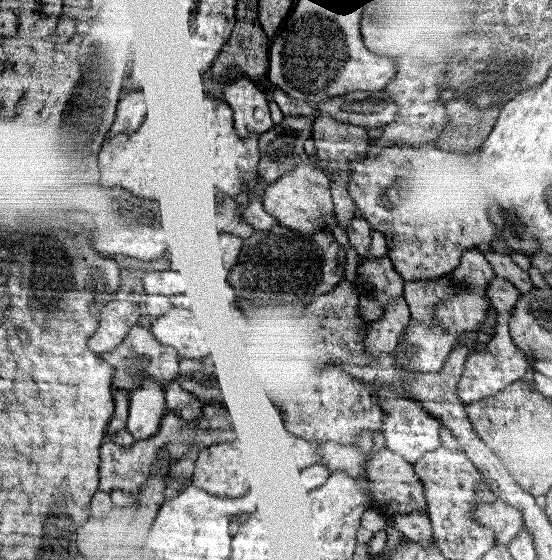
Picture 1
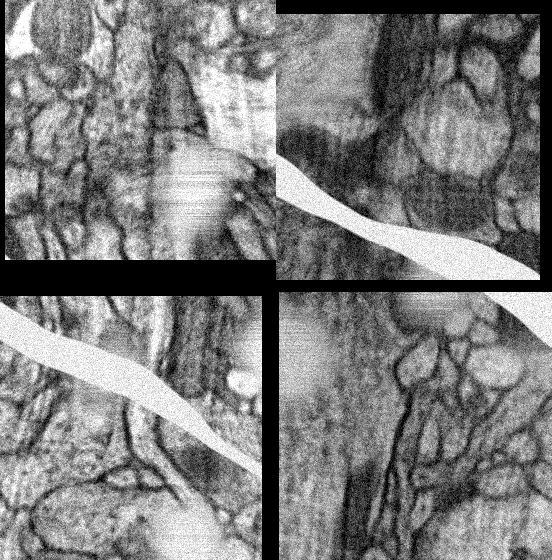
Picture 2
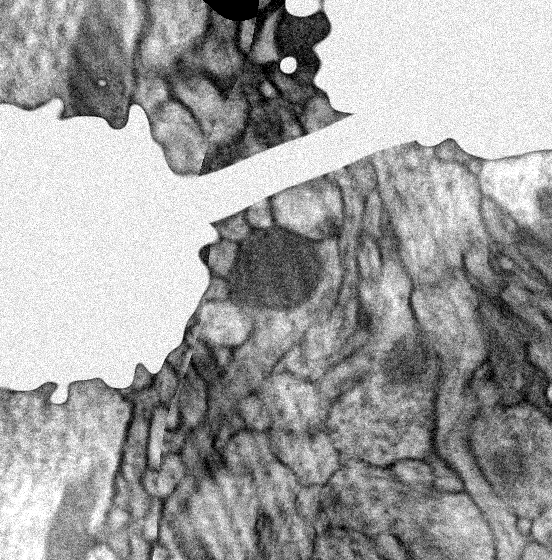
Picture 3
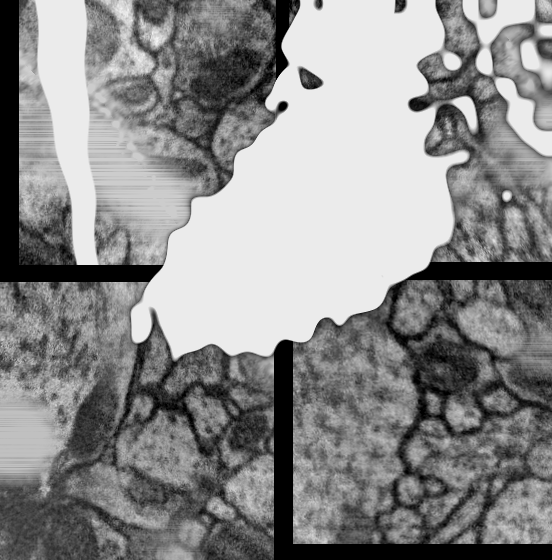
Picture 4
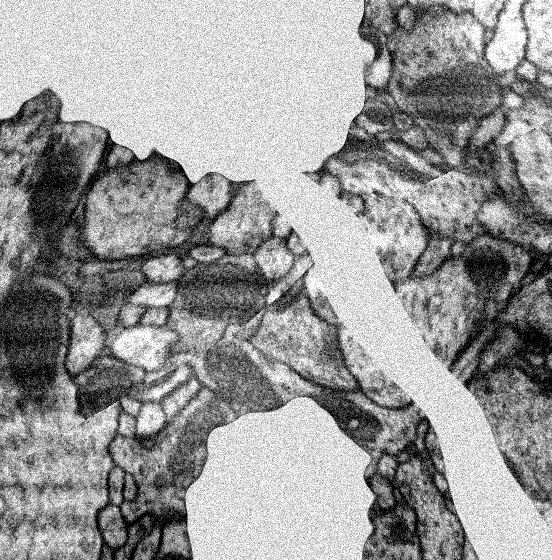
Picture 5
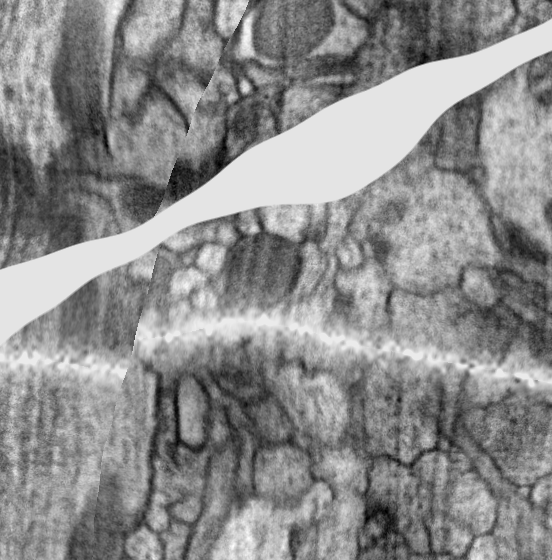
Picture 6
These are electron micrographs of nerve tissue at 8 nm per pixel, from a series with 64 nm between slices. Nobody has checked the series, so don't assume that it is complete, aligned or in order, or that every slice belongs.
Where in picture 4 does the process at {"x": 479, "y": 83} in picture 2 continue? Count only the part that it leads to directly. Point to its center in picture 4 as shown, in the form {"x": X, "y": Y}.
{"x": 209, "y": 415}

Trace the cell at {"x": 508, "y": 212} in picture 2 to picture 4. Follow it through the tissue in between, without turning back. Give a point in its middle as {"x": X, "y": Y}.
{"x": 218, "y": 507}

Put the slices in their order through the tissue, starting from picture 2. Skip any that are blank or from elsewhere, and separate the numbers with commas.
2, 3, 6, 1, 4, 5

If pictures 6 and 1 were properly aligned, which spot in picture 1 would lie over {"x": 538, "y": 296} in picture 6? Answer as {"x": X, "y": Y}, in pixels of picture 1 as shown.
{"x": 533, "y": 268}

